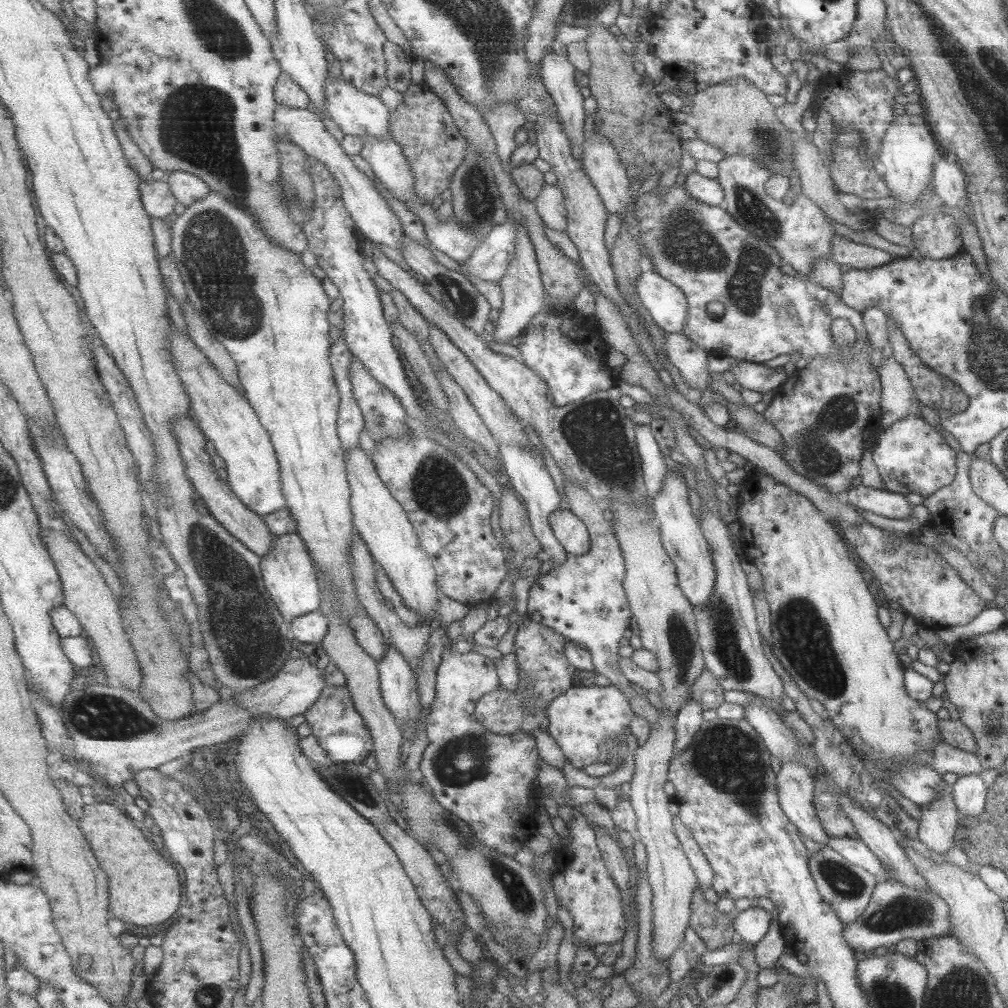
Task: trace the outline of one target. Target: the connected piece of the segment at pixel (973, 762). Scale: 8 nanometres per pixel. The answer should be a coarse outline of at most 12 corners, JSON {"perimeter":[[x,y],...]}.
{"perimeter":[[944,740],[934,747],[931,767],[941,774],[980,775],[976,753]]}

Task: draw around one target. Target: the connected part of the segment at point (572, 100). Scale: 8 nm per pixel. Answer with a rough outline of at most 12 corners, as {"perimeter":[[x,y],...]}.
{"perimeter":[[550,54],[543,82],[573,144],[586,146],[586,96],[568,56]]}

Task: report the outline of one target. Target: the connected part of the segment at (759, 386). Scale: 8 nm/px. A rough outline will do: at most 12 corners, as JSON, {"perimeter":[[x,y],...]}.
{"perimeter":[[744,360],[732,364],[738,387],[775,392],[785,372]]}

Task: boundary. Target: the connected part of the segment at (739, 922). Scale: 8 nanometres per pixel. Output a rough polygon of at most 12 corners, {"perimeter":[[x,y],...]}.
{"perimeter":[[758,903],[736,912],[737,938],[753,945],[764,938],[771,913]]}

